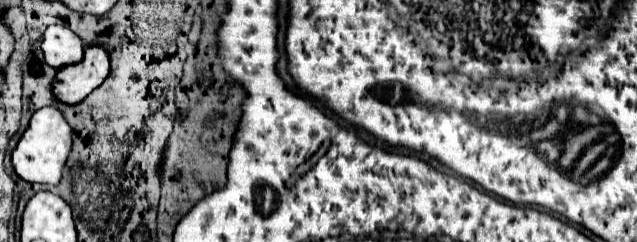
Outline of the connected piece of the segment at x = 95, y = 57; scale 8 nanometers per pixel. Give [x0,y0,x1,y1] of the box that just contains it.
[54,46,110,104]

